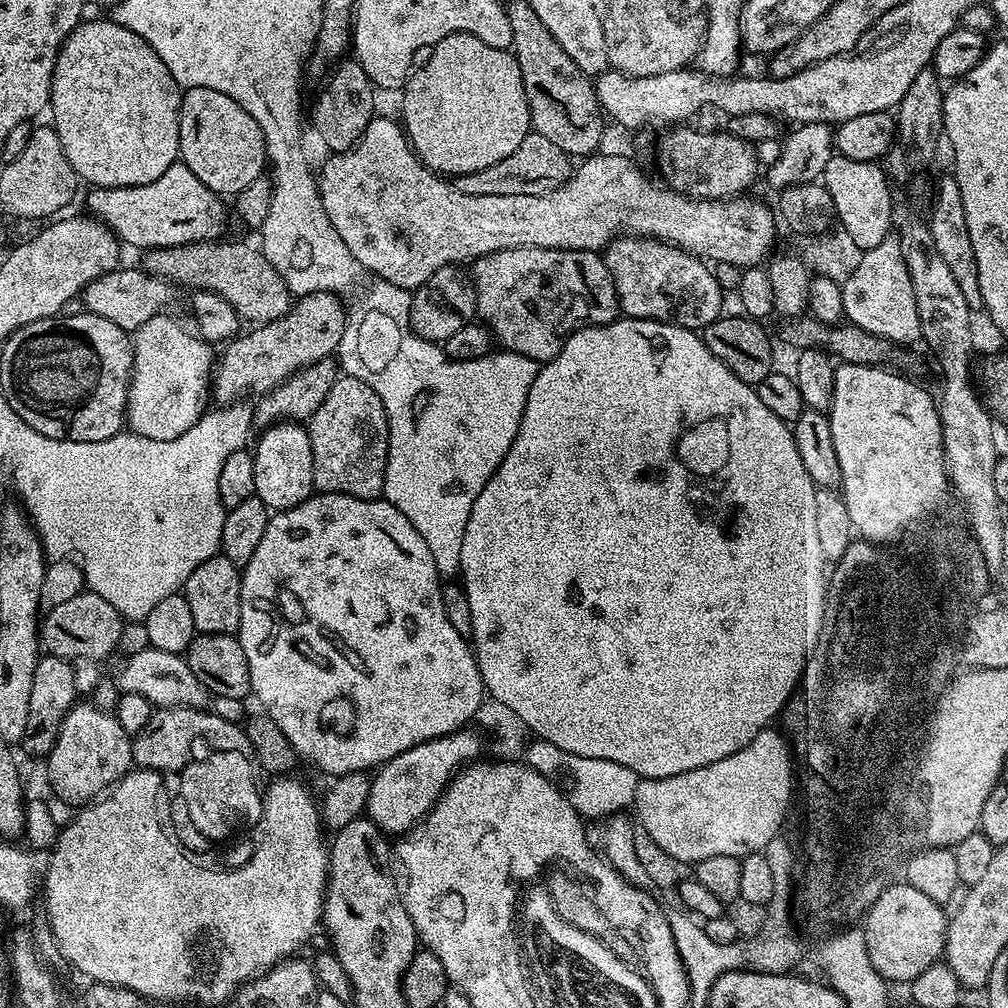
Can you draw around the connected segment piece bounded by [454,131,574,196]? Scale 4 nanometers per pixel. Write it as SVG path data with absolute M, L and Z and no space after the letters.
M529 131L528 136L522 138L522 146L518 146L518 150L514 150L514 154L510 154L510 158L502 158L502 162L494 162L494 166L486 166L486 170L474 170L470 174L457 176L454 183L458 190L462 190L462 194L471 196L478 194L542 194L562 186L573 171L573 161L562 150L558 150L558 146L554 146L554 142L542 138L542 134Z

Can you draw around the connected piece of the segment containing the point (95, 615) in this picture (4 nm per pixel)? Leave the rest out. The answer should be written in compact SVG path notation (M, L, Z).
M83 590L45 613L40 624L41 645L49 655L62 657L69 662L100 660L117 649L123 625L123 619L110 602L98 594Z

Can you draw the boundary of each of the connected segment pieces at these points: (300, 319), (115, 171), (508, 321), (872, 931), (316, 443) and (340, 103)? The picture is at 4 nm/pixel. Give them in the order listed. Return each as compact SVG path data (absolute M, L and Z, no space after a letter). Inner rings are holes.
M332 292L299 297L282 318L253 327L223 345L224 353L219 353L210 377L211 399L223 406L251 397L251 392L269 392L298 370L331 357L342 342L347 317L345 301Z
M97 18L84 20L69 36L64 39L64 45L60 47L60 53L54 66L52 75L52 95L50 97L50 113L52 112L51 127L55 128L58 138L62 142L62 150L70 162L70 166L76 171L77 177L84 180L88 186L98 188L133 188L142 186L146 182L154 182L154 178L162 178L166 170L172 164L177 163L180 155L180 98L182 89L174 82L170 70L166 70L166 62L154 54L150 42L146 42L139 34L132 30L126 30L115 18Z
M503 248L492 252L489 256L482 256L471 265L470 283L476 289L476 316L492 333L492 339L505 352L517 352L526 358L537 362L553 360L562 350L564 341L573 336L578 330L590 328L593 324L608 324L617 319L620 312L620 299L616 296L616 287L610 278L610 270L604 265L603 259L595 252L582 250L566 250L565 248Z
M906 882L889 883L881 897L874 902L863 921L864 945L874 962L874 970L885 982L918 978L931 964L937 963L944 954L944 938L949 917L945 909L932 898L926 898L920 890L914 890Z
M341 375L330 386L330 394L314 410L314 414L306 421L310 450L314 454L314 482L313 489L317 493L341 492L354 498L375 500L383 493L386 462L388 461L388 415L382 406L382 398L374 394L366 382L353 376Z
M344 58L327 73L328 85L320 92L312 108L312 124L329 153L349 152L362 138L366 126L377 115L374 85L366 70L354 58Z

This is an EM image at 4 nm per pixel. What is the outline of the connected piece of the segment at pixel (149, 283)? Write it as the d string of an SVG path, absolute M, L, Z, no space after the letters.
M113 267L112 271L90 282L82 293L83 307L102 318L110 318L114 326L122 331L134 334L150 318L167 313L168 307L176 300L177 289L167 280L152 276L149 272L136 268Z

